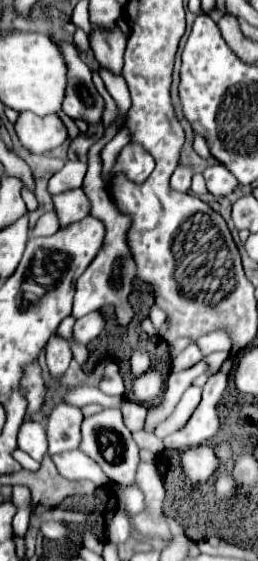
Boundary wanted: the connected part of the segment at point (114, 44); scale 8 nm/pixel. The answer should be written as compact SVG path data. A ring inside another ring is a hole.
M116 26L112 32L104 32L104 30L92 30L92 38L90 38L90 46L94 50L96 60L100 62L102 68L110 70L112 74L122 74L122 54L124 54L124 46L126 46L126 38L120 32L120 28Z

